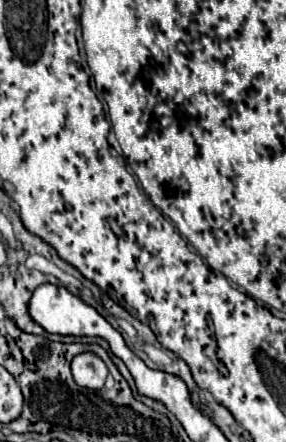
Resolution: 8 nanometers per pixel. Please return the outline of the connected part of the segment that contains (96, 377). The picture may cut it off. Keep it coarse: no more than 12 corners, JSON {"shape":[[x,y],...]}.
{"shape":[[91,352],[71,362],[75,382],[101,390],[109,376],[103,360]]}

